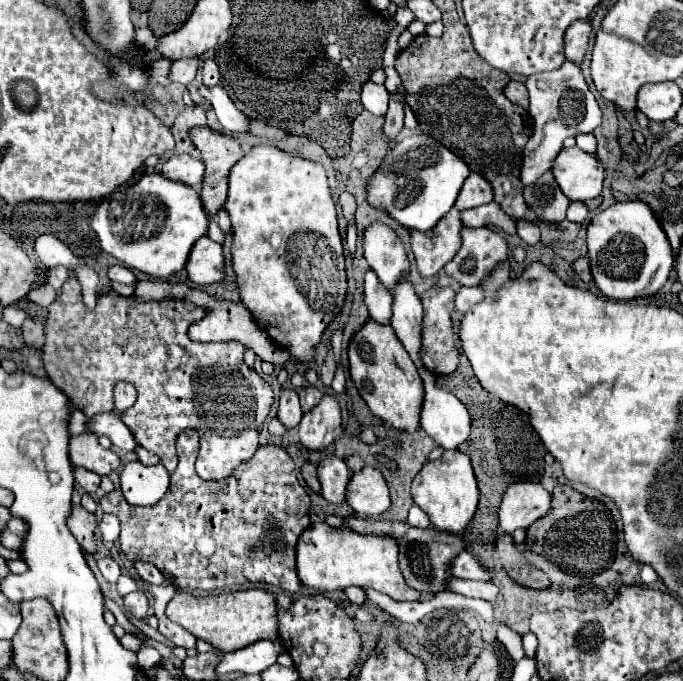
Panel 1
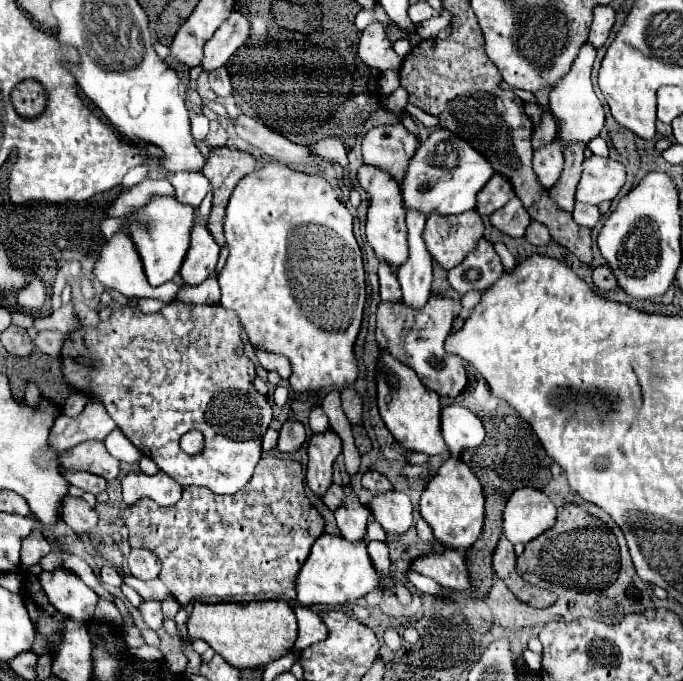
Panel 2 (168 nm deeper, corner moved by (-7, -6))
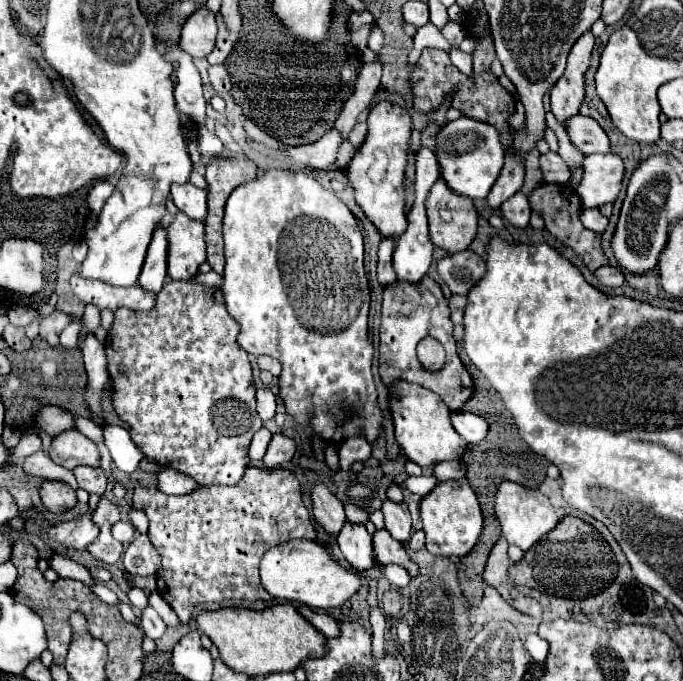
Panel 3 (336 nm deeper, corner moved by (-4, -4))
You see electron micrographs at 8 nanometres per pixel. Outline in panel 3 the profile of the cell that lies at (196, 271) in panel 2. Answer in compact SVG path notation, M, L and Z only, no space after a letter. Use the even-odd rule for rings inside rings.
M176 213L174 221L166 227L168 233L168 275L172 279L192 279L198 265L206 261L204 223Z

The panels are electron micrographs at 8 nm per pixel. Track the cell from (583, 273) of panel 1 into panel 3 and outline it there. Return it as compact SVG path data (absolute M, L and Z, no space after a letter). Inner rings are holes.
M610 265L600 267L596 271L596 277L606 287L622 287L624 285L624 275L622 275L622 271L618 267L610 267Z

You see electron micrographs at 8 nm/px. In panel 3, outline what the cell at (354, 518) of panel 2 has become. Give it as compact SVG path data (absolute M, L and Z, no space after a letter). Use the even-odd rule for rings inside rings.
M346 523L338 535L338 545L344 559L356 571L368 571L376 565L372 551L372 535L366 531L364 525Z

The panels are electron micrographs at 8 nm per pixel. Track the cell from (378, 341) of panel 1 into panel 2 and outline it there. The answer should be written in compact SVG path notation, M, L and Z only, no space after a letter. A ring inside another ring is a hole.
M381 353L375 365L375 381L377 381L377 407L381 419L385 421L391 435L399 441L399 445L407 451L421 451L427 455L439 455L447 449L441 437L441 403L435 391L423 387L415 371L411 371L405 363L399 363L393 355Z

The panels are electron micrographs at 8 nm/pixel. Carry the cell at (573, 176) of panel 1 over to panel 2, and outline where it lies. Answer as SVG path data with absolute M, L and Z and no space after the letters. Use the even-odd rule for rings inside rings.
M587 157L583 161L583 173L577 187L577 201L599 205L615 199L625 185L625 167L611 157Z

